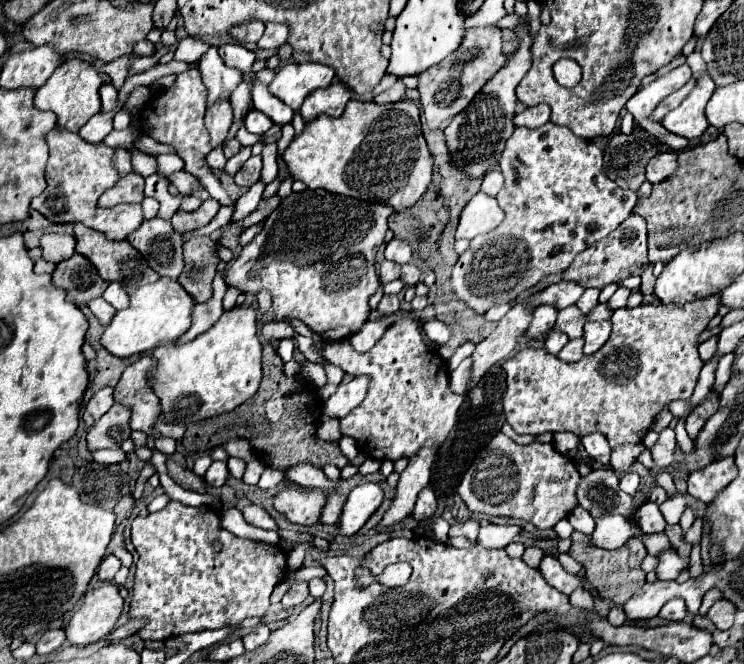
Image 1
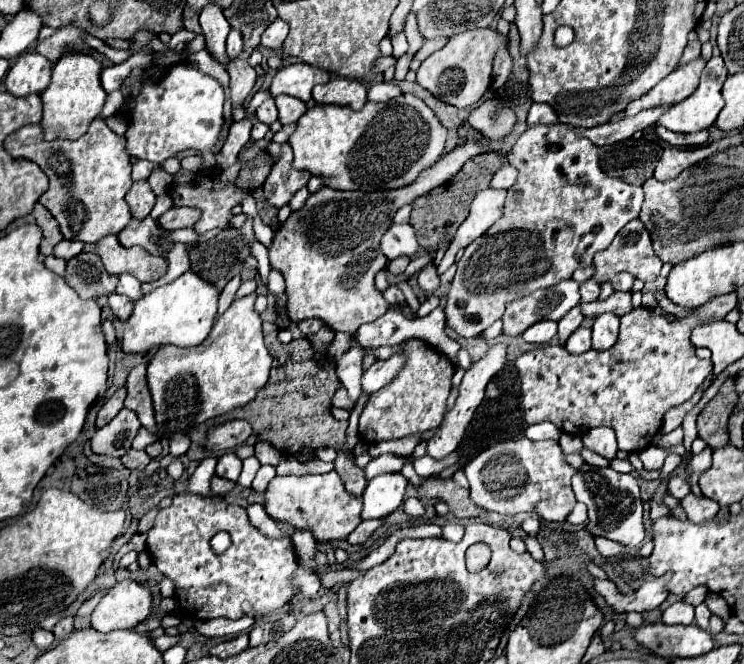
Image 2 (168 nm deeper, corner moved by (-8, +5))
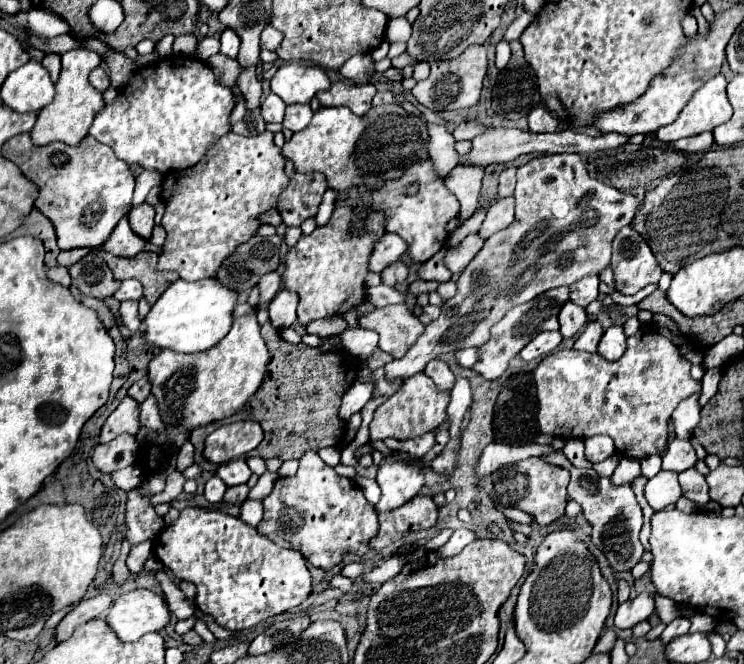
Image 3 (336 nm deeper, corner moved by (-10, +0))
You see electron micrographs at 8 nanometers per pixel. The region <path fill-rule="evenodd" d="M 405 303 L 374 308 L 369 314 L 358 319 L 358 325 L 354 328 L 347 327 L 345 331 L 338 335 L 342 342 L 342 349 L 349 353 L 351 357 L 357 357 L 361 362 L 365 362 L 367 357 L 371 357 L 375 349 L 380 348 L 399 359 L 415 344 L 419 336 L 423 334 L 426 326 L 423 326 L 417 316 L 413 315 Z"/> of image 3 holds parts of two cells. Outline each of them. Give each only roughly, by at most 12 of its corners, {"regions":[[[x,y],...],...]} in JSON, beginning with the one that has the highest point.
{"regions":[[[405,303],[374,308],[358,325],[399,359],[423,334]],[[355,325],[338,335],[342,349],[365,362],[377,349],[375,330]]]}

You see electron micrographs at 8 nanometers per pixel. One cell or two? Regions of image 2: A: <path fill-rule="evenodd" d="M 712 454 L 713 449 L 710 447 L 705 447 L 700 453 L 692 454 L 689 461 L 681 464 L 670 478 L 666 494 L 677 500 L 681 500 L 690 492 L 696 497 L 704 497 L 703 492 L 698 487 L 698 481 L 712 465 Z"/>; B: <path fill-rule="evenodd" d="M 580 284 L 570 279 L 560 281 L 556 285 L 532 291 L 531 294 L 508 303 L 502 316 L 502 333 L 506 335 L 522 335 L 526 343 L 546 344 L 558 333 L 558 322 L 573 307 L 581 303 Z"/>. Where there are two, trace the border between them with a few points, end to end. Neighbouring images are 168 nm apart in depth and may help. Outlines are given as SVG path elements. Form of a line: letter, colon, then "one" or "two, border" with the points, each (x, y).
A: two, border (685, 463), (686, 479), (690, 491)
B: two, border (558, 321), (552, 319), (538, 320), (522, 334)

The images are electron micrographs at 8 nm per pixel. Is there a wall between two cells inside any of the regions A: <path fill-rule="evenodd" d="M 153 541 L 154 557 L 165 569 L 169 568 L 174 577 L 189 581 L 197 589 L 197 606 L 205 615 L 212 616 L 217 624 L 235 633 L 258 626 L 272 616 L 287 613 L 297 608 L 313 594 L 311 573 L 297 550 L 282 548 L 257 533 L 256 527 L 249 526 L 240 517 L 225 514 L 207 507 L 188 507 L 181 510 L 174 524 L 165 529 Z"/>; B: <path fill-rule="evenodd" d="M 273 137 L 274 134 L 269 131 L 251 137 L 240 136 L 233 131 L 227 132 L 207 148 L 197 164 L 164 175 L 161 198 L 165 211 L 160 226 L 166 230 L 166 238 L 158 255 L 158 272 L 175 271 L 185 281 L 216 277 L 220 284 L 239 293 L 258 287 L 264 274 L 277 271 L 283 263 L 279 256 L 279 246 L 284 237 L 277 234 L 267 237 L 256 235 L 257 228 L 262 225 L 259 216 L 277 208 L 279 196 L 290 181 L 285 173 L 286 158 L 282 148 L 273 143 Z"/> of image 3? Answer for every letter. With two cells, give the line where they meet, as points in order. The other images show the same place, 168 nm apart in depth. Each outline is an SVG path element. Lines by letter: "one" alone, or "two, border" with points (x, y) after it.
A: one
B: two, border (255, 235), (252, 235), (222, 263), (216, 276)

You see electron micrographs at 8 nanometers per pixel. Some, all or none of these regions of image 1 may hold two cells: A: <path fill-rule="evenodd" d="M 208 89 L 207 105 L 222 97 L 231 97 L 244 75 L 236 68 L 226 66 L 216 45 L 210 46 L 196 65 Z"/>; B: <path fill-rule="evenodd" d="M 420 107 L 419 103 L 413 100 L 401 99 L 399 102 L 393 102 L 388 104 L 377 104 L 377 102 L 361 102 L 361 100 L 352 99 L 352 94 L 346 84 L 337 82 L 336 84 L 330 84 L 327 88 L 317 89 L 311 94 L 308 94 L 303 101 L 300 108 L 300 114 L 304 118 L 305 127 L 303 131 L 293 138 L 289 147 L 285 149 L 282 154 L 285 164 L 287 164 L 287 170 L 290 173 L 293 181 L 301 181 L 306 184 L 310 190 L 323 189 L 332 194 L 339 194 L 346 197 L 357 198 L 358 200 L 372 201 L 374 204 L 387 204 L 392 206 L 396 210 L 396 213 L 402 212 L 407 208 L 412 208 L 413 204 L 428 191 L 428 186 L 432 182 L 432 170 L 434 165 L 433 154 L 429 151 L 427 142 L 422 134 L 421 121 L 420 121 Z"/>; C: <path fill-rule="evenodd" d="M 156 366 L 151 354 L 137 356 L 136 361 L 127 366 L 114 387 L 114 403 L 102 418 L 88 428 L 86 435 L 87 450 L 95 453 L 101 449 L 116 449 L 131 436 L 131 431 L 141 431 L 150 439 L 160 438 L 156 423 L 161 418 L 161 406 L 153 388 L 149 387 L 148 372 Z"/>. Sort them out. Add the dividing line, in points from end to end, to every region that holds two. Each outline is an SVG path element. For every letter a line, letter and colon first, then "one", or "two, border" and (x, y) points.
A: one
B: two, border (351, 98), (345, 105), (342, 113), (337, 117), (321, 113), (306, 123)
C: two, border (114, 403), (122, 403), (128, 409), (128, 426), (132, 430)

